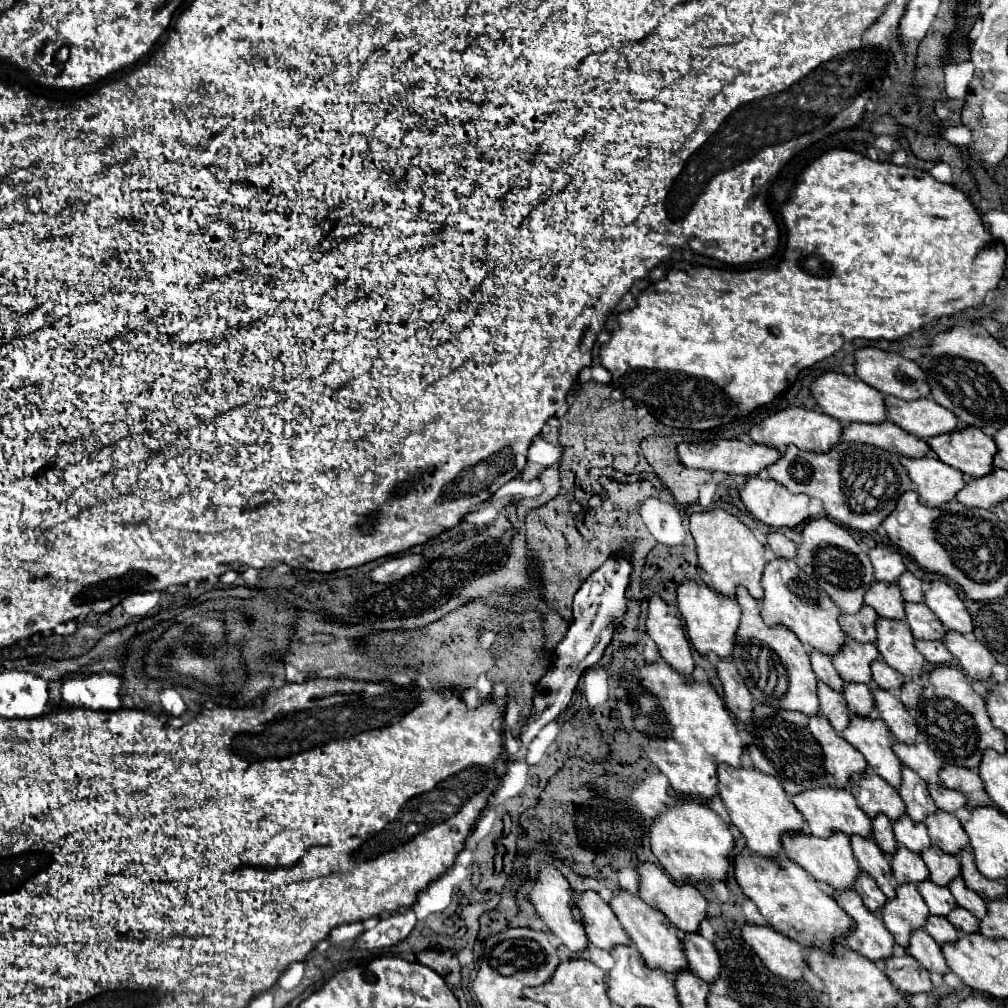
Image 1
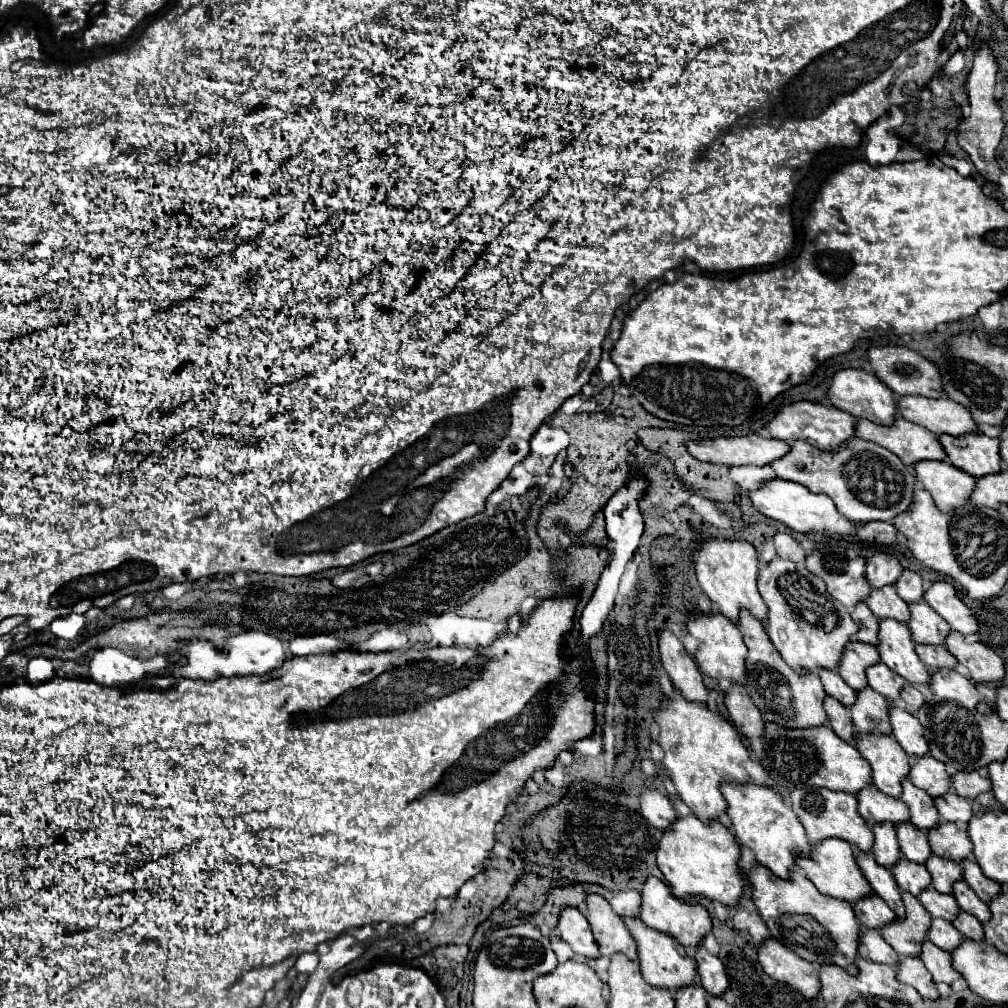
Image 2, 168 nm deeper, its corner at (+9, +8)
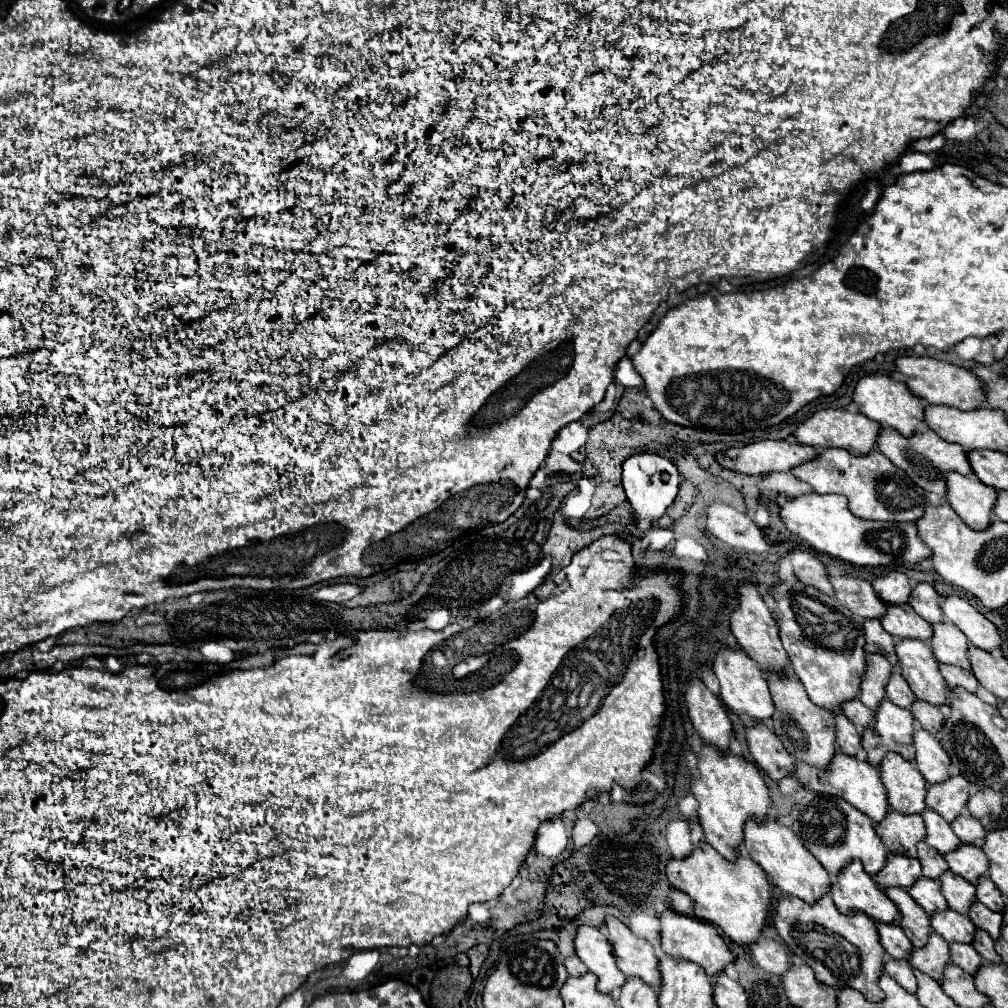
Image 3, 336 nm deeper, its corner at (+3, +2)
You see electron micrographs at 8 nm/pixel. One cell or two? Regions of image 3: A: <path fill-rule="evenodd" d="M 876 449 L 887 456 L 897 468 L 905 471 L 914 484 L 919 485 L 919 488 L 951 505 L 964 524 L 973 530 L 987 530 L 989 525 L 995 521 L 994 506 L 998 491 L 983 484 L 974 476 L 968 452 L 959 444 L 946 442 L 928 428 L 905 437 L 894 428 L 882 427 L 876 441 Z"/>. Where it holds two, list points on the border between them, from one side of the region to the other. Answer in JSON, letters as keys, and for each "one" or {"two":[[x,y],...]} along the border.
{"A":{"two":[[973,475],[951,471],[945,477],[946,501]]}}

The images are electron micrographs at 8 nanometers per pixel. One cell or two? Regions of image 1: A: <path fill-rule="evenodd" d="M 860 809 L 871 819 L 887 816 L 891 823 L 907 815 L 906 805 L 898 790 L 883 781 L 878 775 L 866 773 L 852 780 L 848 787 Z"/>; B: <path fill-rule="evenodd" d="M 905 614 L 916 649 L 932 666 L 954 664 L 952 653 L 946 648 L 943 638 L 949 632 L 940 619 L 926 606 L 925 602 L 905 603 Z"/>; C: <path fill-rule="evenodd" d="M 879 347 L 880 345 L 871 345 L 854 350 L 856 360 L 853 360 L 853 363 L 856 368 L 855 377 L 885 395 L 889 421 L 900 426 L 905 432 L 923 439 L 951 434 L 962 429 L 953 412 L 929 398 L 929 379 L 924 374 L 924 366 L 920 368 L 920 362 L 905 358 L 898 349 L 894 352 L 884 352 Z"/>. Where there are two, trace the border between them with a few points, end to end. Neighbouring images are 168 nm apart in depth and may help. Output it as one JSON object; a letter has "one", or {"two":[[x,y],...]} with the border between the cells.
{"A":"one","B":{"two":[[915,640],[929,640],[942,640]]},"C":{"two":[[885,395],[889,394],[907,400],[928,397]]}}

